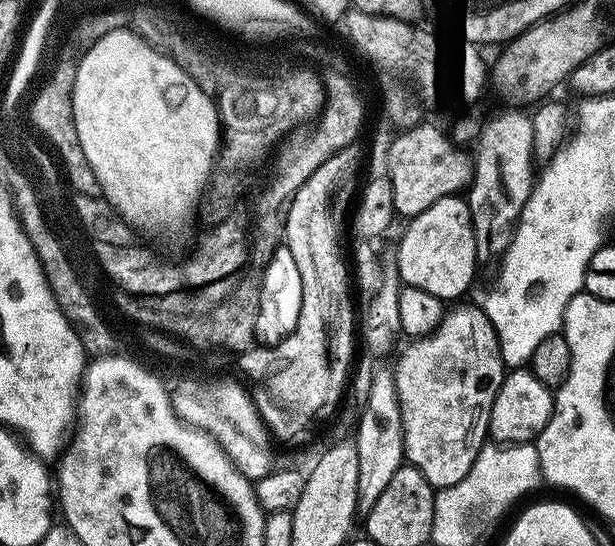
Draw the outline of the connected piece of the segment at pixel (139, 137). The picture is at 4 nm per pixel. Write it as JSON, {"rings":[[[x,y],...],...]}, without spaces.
{"rings":[[[116,28],[103,34],[76,62],[77,74],[73,84],[73,114],[75,115],[75,131],[79,135],[79,147],[83,147],[83,155],[87,155],[87,163],[91,163],[91,171],[95,171],[95,179],[99,179],[100,196],[114,209],[116,216],[130,226],[134,231],[142,229],[145,233],[177,233],[185,229],[198,216],[199,206],[205,195],[206,185],[212,175],[213,164],[222,147],[221,114],[217,112],[215,101],[200,89],[195,80],[185,74],[182,67],[176,65],[174,58],[166,55],[160,49],[154,49],[152,44],[142,34],[133,29]]]}

